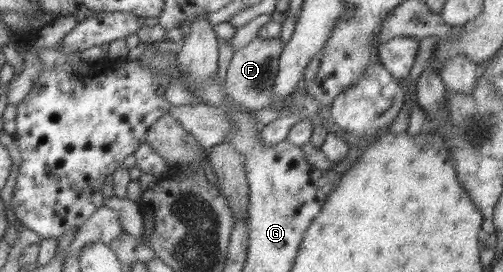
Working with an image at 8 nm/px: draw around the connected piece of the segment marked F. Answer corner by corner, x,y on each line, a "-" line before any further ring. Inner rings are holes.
279,37
274,39
255,38
242,50
234,52
227,67
222,90
234,101
249,109
260,110
271,102
274,76
278,71
278,58
283,44

